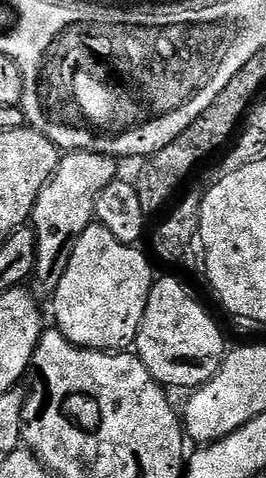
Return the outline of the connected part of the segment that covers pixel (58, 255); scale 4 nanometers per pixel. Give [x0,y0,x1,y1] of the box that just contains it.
[30,151,117,297]

